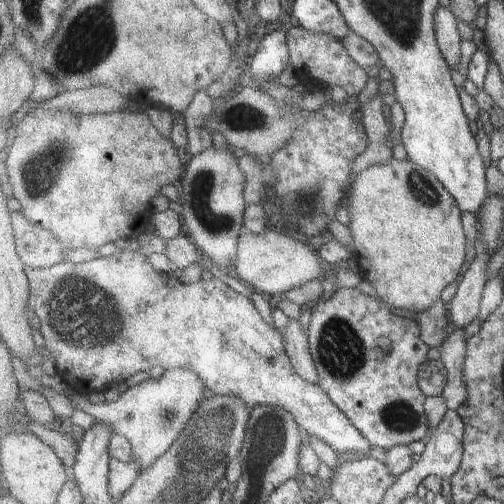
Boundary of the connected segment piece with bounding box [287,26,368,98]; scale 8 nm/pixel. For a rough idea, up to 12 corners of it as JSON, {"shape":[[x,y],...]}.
{"shape":[[289,27],[297,72],[353,97],[368,86],[339,39]]}

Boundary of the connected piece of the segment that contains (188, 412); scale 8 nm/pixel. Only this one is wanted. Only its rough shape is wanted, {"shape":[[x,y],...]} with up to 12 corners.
{"shape":[[191,369],[164,371],[80,413],[132,444],[139,474],[177,442],[204,402]]}

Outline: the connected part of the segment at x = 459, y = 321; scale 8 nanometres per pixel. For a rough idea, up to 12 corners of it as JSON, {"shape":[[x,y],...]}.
{"shape":[[479,210],[474,259],[448,306],[451,329],[480,316],[494,254]]}

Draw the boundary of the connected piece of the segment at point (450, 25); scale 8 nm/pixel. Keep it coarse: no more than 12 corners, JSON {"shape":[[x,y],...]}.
{"shape":[[448,7],[436,10],[436,37],[453,70],[462,61],[458,18]]}

